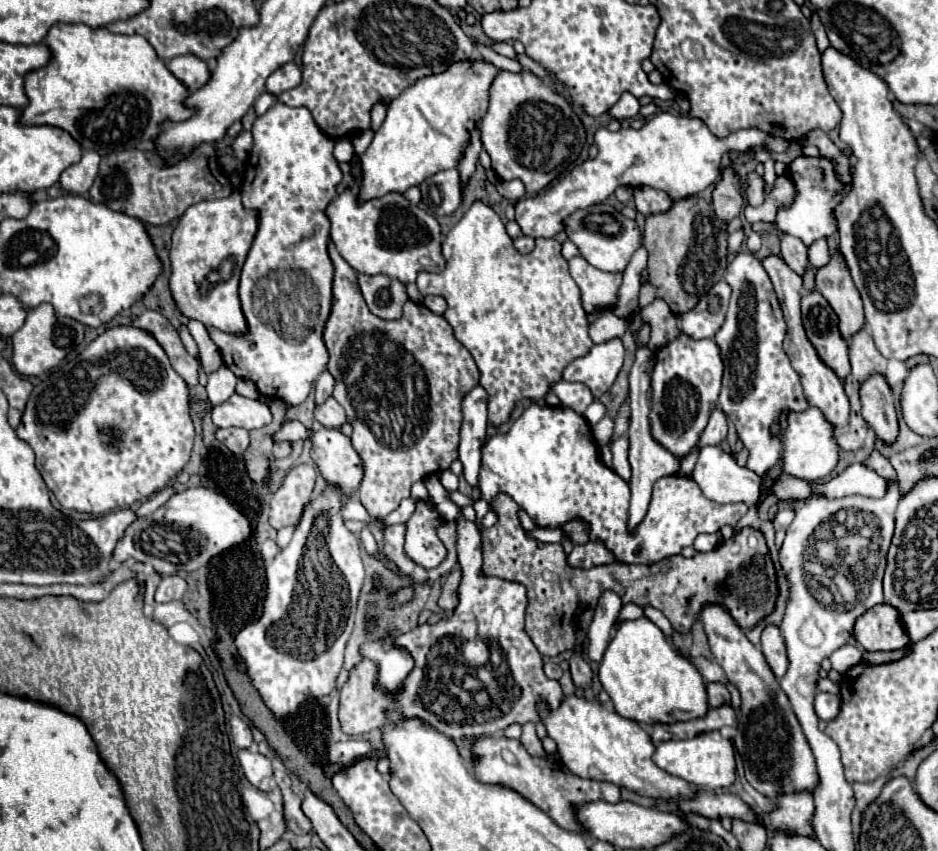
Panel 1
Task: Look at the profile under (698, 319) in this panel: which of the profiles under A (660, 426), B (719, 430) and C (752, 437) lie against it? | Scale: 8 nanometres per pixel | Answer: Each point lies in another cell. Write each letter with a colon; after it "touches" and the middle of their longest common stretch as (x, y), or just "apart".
A: touches (695, 338)
B: apart
C: touches (729, 297)

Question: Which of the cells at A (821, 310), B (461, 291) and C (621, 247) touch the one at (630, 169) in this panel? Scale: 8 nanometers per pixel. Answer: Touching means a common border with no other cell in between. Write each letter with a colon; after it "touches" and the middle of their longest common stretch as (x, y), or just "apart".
A: apart
B: touches (545, 237)
C: touches (577, 210)

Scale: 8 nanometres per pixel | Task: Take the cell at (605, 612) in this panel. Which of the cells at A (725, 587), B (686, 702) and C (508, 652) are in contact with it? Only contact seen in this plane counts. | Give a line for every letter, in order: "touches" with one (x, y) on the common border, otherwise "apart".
A: touches (595, 606)
B: touches (607, 646)
C: apart

